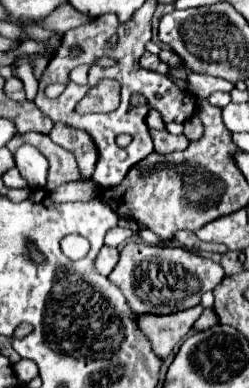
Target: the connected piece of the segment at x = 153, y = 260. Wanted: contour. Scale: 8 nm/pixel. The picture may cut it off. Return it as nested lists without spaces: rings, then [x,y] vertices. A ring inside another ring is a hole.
[[[127,242],[109,280],[125,294],[135,314],[173,314],[197,306],[201,294],[213,290],[223,276],[221,264],[207,256],[183,248],[157,248],[141,242]]]

